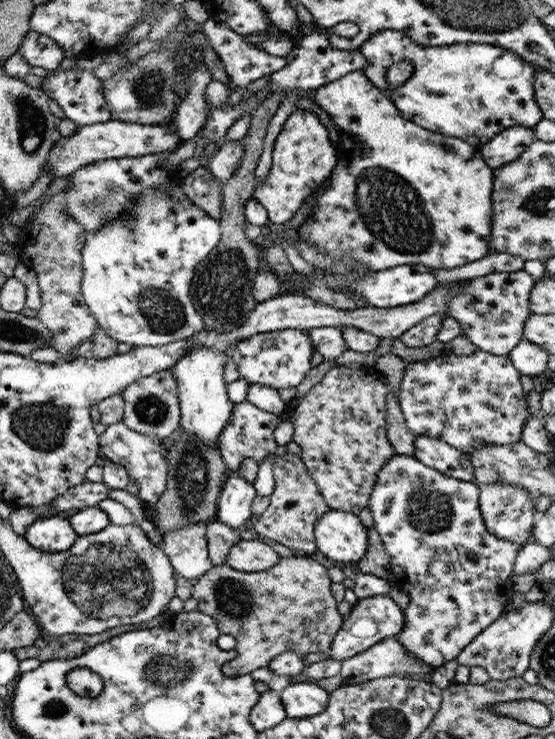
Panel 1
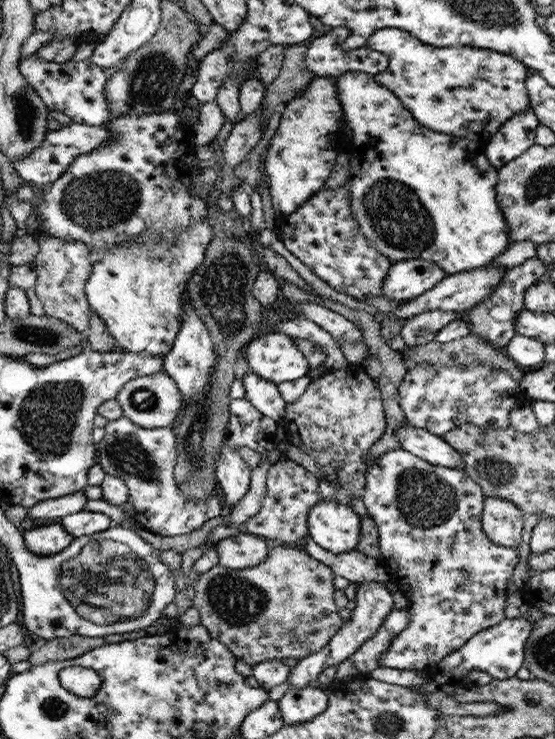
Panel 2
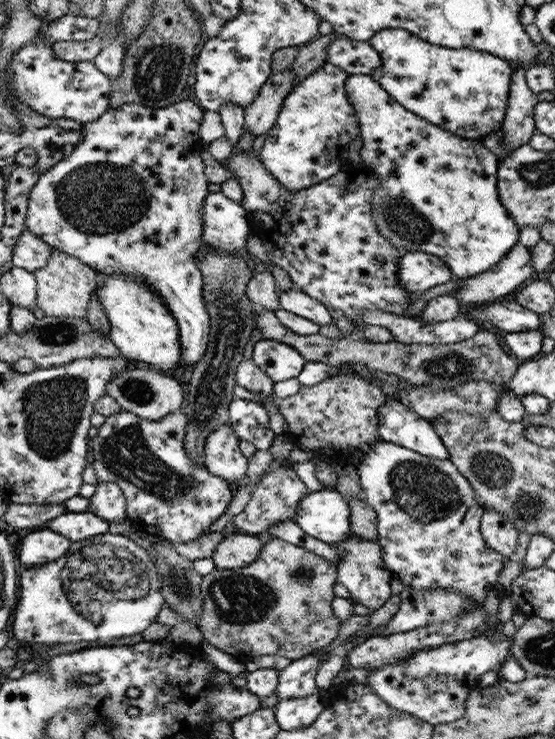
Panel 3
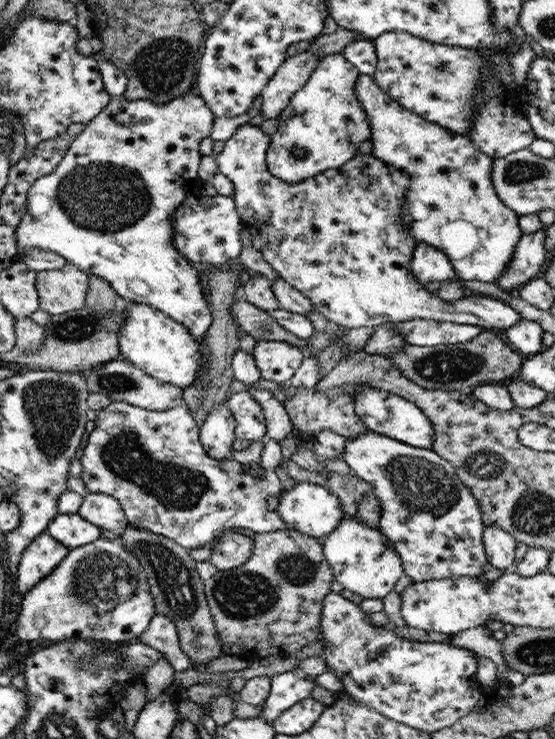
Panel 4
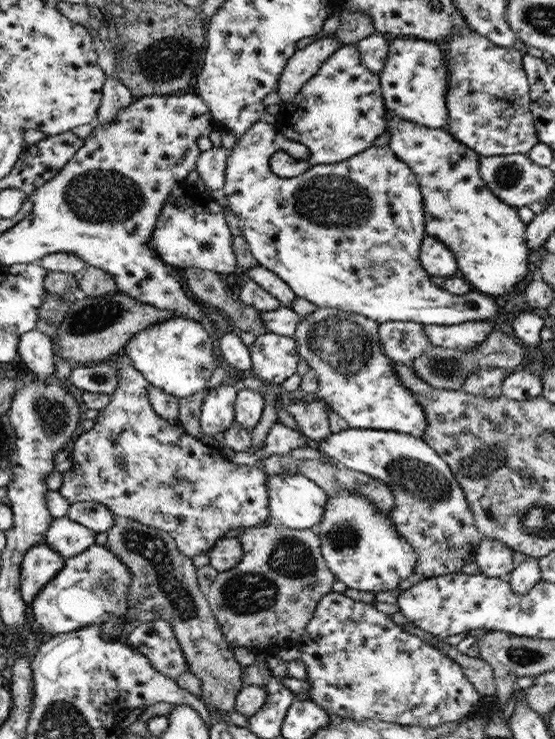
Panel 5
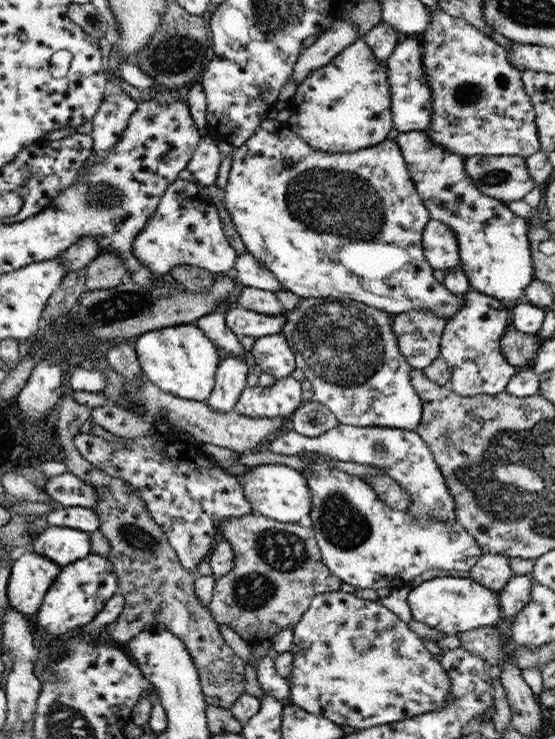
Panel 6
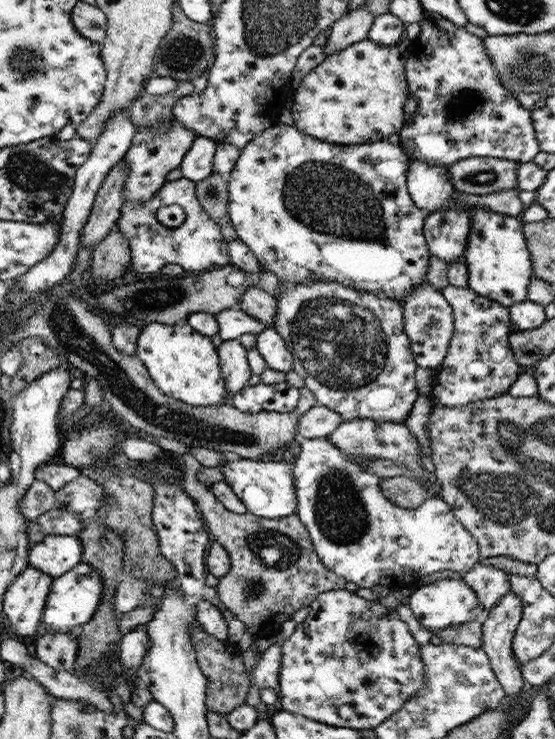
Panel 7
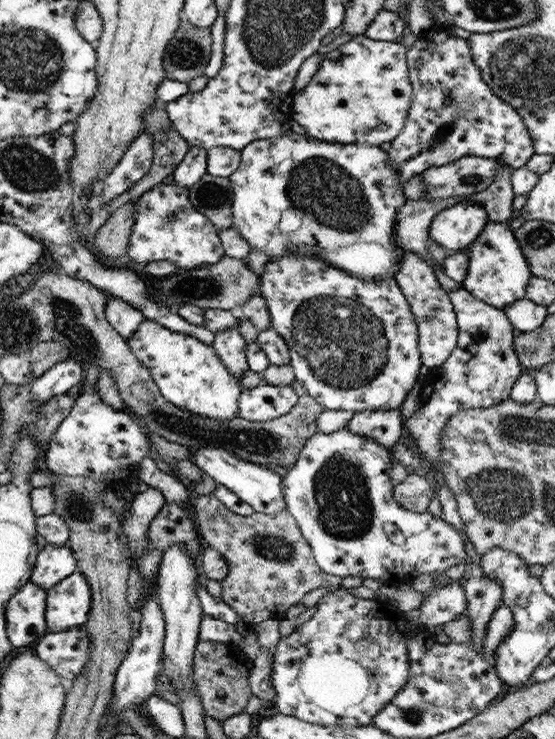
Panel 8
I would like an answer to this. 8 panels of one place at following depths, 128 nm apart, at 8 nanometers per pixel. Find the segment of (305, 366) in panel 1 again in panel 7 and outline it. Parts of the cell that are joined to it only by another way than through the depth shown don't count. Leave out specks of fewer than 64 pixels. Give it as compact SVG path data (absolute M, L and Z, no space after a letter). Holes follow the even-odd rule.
M268 327L257 335L255 347L261 351L267 368L285 373L293 370L293 353L273 327Z

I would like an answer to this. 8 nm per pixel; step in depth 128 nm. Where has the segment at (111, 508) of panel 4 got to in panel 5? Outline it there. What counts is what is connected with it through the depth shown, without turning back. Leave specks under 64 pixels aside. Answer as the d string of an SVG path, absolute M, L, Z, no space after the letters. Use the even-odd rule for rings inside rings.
M78 502L71 504L65 514L74 522L82 523L96 533L105 533L115 525L115 514L106 505L97 502Z

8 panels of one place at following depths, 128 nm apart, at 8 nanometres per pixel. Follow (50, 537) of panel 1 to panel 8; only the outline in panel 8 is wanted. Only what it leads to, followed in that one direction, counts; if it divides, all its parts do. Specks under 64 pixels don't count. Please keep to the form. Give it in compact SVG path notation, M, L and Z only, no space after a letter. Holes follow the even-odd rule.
M32 580L10 599L5 611L8 620L8 638L14 648L26 647L42 639L48 633L45 612L48 609L48 595Z

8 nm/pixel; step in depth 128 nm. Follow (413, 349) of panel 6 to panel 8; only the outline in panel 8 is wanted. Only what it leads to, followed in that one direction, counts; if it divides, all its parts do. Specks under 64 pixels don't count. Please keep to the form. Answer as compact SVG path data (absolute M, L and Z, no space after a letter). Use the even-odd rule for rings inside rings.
M410 252L404 258L400 258L400 268L396 271L394 279L409 302L419 330L419 351L422 364L424 367L427 366L429 371L433 371L435 367L444 364L457 347L459 335L457 316L449 293L440 287L429 262L423 261L416 253Z

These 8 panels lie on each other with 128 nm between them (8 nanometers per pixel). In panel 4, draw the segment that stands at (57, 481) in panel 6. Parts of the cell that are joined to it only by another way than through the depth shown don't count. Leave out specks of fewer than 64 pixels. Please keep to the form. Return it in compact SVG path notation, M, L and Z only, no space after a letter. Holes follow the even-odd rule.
M126 402L113 403L96 411L95 428L87 435L83 446L80 478L87 490L107 494L118 499L128 525L154 531L166 538L174 539L184 548L200 548L210 544L220 532L230 528L246 528L255 533L290 529L277 511L267 507L267 500L281 492L278 485L282 477L277 466L283 460L281 443L266 439L261 453L260 466L263 474L234 459L219 461L207 453L200 439L200 427L187 407L176 407L172 411L153 411L136 407Z

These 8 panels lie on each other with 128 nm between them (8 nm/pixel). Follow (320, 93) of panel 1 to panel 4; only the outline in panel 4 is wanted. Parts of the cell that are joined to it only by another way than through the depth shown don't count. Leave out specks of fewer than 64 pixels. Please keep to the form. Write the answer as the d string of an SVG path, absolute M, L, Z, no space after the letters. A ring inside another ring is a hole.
M361 74L356 83L356 88L357 97L368 115L368 122L370 122L370 141L373 144L372 156L378 158L378 160L382 160L382 162L386 162L386 164L390 164L390 166L394 166L394 168L398 168L398 170L406 171L408 180L410 180L408 189L404 193L405 206L401 206L401 217L403 218L403 225L407 228L407 233L412 233L418 243L429 244L437 248L436 250L440 250L440 252L446 254L446 258L450 260L450 264L452 264L452 268L457 274L457 280L480 280L480 282L490 282L490 284L493 282L497 284L501 279L502 273L506 271L508 263L512 261L512 256L514 256L515 252L514 249L521 239L523 232L519 225L519 216L509 206L502 203L495 192L491 177L494 160L478 150L468 137L454 133L452 130L446 130L442 126L435 125L434 123L427 122L424 118L418 117L417 114L400 106L398 102L392 100L385 92L382 92L382 89L374 82L372 75Z

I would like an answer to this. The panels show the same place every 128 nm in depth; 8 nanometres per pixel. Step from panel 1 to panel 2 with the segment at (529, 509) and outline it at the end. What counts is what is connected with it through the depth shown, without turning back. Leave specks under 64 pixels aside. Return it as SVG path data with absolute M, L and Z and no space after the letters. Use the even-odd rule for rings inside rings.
M497 496L484 499L481 527L484 534L498 546L515 547L522 540L523 512L509 500Z

